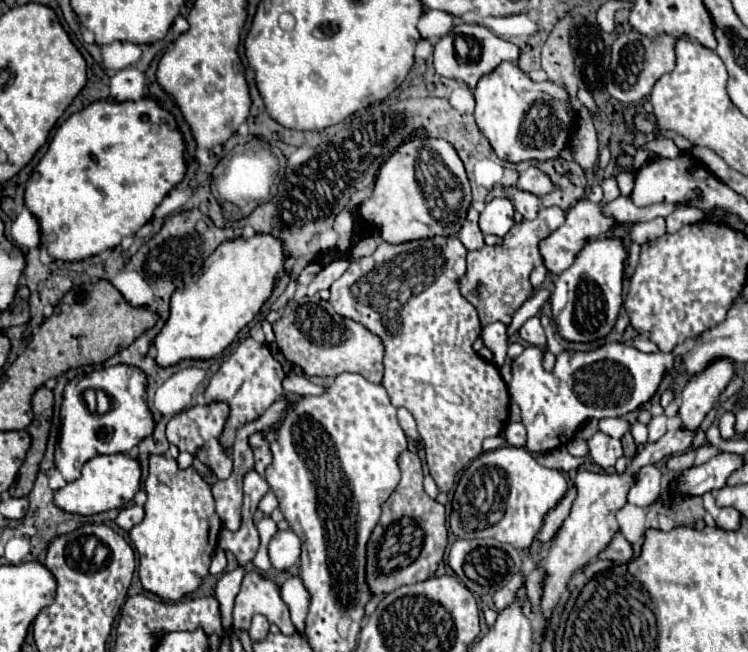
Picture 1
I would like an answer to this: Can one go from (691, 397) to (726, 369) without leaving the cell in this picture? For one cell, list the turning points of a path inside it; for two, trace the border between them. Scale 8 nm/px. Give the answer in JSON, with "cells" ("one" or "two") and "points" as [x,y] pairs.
{"cells":"one","points":[[700,387]]}

